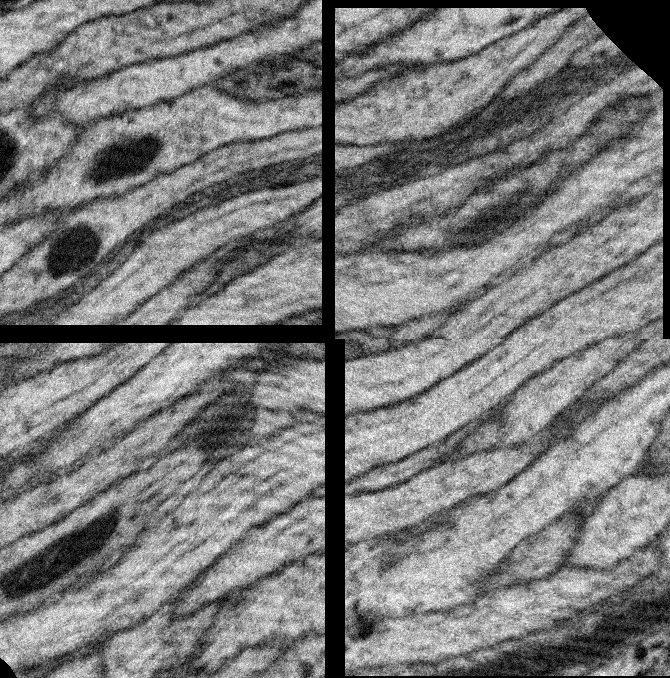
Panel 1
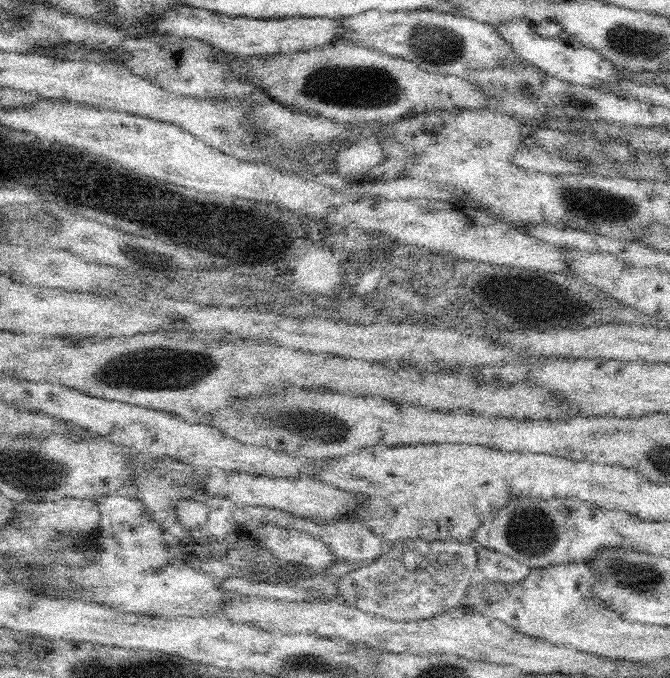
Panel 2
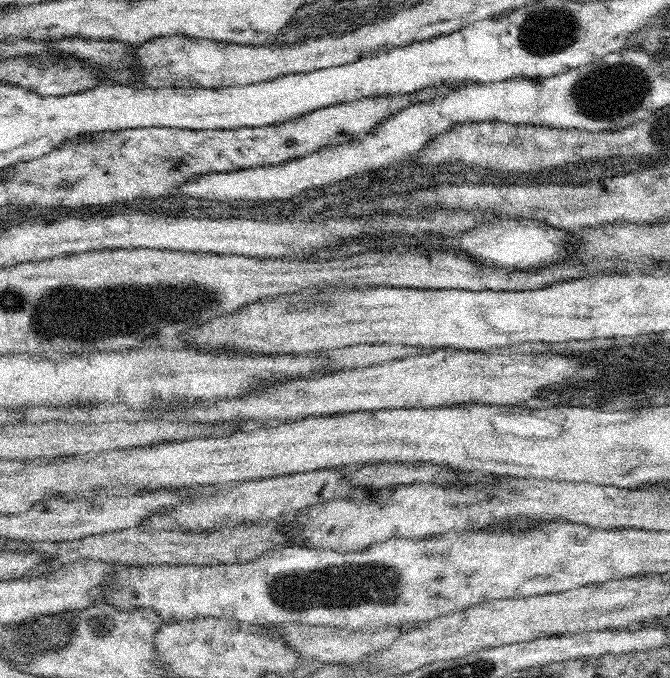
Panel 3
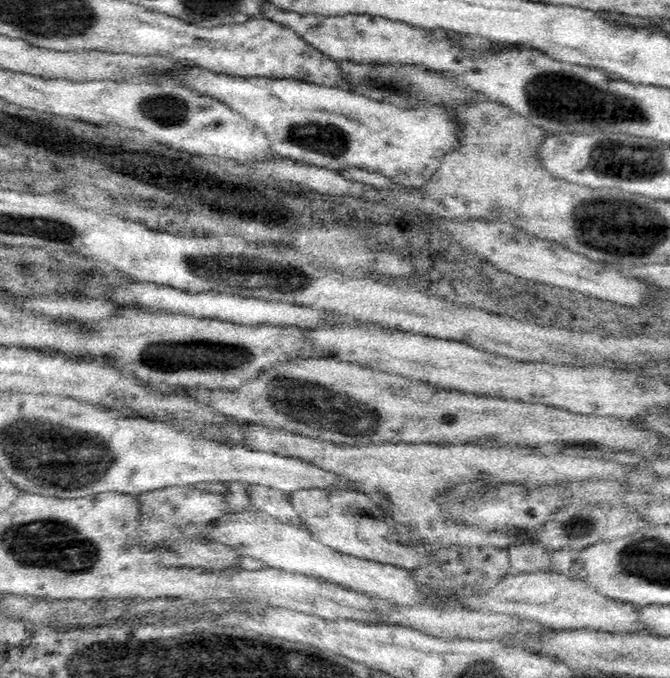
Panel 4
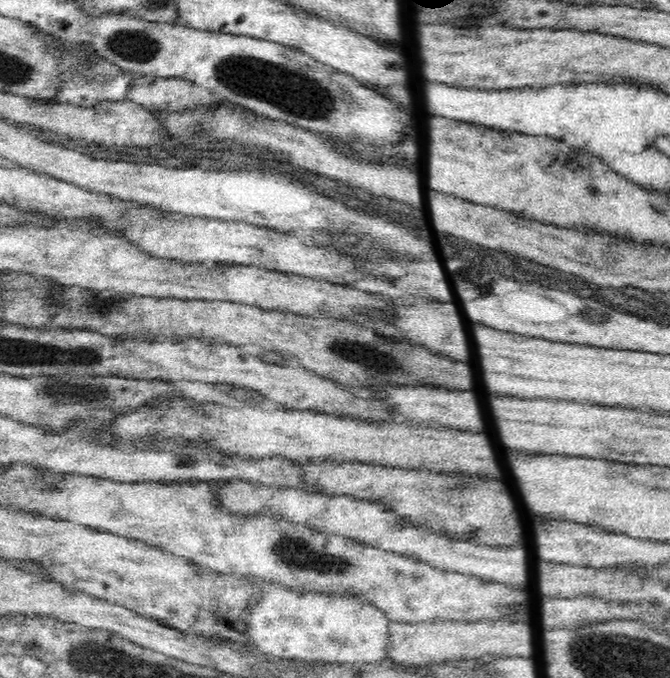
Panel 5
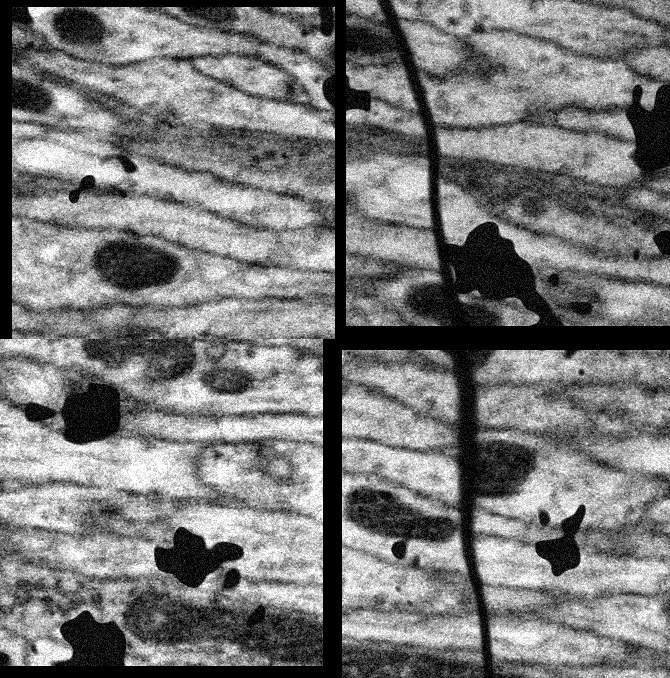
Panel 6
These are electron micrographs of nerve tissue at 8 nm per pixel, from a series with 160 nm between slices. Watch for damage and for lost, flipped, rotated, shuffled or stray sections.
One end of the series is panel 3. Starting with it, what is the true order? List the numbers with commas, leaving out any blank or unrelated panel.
3, 1, 5, 6, 4, 2

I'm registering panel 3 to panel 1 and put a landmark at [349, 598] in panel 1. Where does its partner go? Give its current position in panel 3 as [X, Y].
[429, 590]

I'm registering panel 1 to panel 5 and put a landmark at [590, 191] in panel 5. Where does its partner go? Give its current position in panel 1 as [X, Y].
[405, 77]

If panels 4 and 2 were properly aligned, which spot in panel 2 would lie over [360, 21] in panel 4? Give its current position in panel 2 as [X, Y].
[306, 27]

